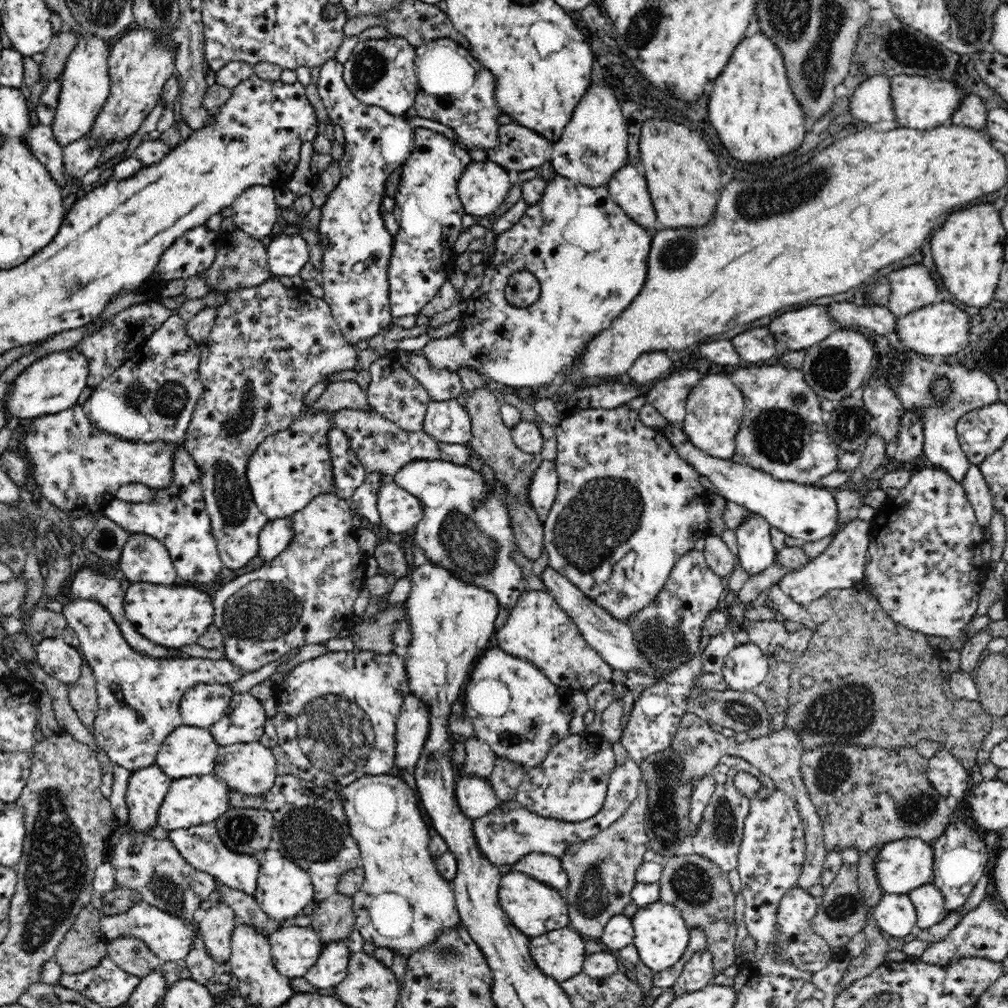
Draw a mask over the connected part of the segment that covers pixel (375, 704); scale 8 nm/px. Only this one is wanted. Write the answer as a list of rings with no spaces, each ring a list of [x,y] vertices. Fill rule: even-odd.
[[[353,649],[352,651],[326,651],[324,654],[299,663],[290,672],[284,674],[283,680],[273,686],[273,697],[276,701],[276,715],[272,717],[272,723],[277,731],[279,746],[288,755],[290,761],[291,775],[306,782],[314,783],[323,789],[339,791],[346,785],[352,783],[353,779],[360,779],[364,776],[386,775],[392,768],[395,768],[396,749],[396,726],[400,715],[402,704],[409,696],[408,679],[406,676],[406,665],[404,657],[395,653],[380,654],[372,651]]]

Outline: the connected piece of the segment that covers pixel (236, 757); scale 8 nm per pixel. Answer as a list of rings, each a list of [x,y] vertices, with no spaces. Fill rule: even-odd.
[[[259,742],[230,744],[218,749],[213,774],[232,790],[260,796],[274,784],[276,764],[270,748]]]

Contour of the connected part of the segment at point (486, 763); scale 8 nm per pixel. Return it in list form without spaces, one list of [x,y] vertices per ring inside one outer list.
[[[476,737],[466,739],[463,744],[466,747],[464,770],[467,775],[489,779],[498,761],[494,751]]]

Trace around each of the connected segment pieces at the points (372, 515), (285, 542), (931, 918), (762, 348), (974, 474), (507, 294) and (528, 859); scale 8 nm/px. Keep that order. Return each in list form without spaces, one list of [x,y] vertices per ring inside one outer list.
[[[367,473],[362,486],[359,486],[353,496],[349,499],[348,504],[353,515],[358,515],[360,520],[368,520],[380,524],[380,515],[378,515],[378,486],[382,484],[382,480],[387,478],[386,475],[380,473]]]
[[[290,517],[268,521],[265,524],[258,539],[259,551],[257,554],[265,564],[286,550],[293,537],[292,525]]]
[[[933,882],[911,890],[908,896],[916,909],[916,929],[930,928],[948,916],[943,894]]]
[[[768,326],[748,329],[730,338],[742,362],[762,363],[776,354],[776,337]]]
[[[971,464],[961,484],[966,491],[970,504],[973,506],[978,524],[989,528],[992,510],[995,506],[992,500],[992,489],[986,482],[981,468]]]
[[[528,271],[515,272],[504,292],[505,305],[511,310],[524,310],[538,301],[539,281]]]
[[[530,852],[530,854],[522,856],[520,860],[516,860],[511,868],[511,870],[534,877],[552,888],[558,888],[560,891],[568,886],[568,875],[562,868],[560,859],[550,854]]]

